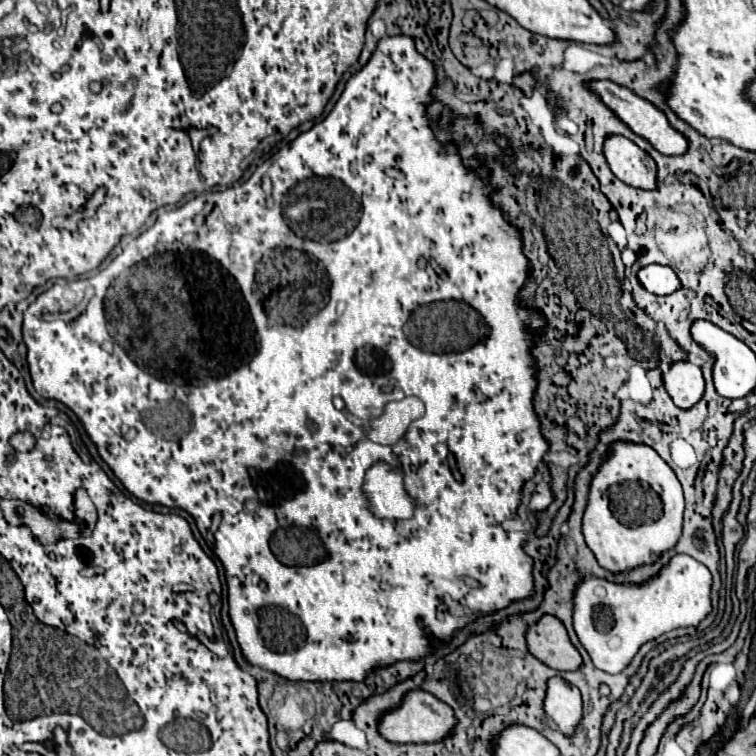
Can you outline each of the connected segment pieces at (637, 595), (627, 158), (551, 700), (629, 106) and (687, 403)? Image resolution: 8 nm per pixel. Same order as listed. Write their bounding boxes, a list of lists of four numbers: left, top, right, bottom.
[[572,555,710,673],[604,135,656,189],[542,675,582,735],[584,79,688,155],[662,359,704,409]]

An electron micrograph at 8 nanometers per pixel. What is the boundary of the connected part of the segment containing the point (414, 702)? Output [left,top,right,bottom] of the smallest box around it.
[378,689,456,743]

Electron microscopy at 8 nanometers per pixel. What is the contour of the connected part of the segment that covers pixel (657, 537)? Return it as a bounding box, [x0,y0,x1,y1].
[582,441,682,573]

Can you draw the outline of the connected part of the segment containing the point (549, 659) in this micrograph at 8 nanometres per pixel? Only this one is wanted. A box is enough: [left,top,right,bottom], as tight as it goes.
[526,615,582,671]

